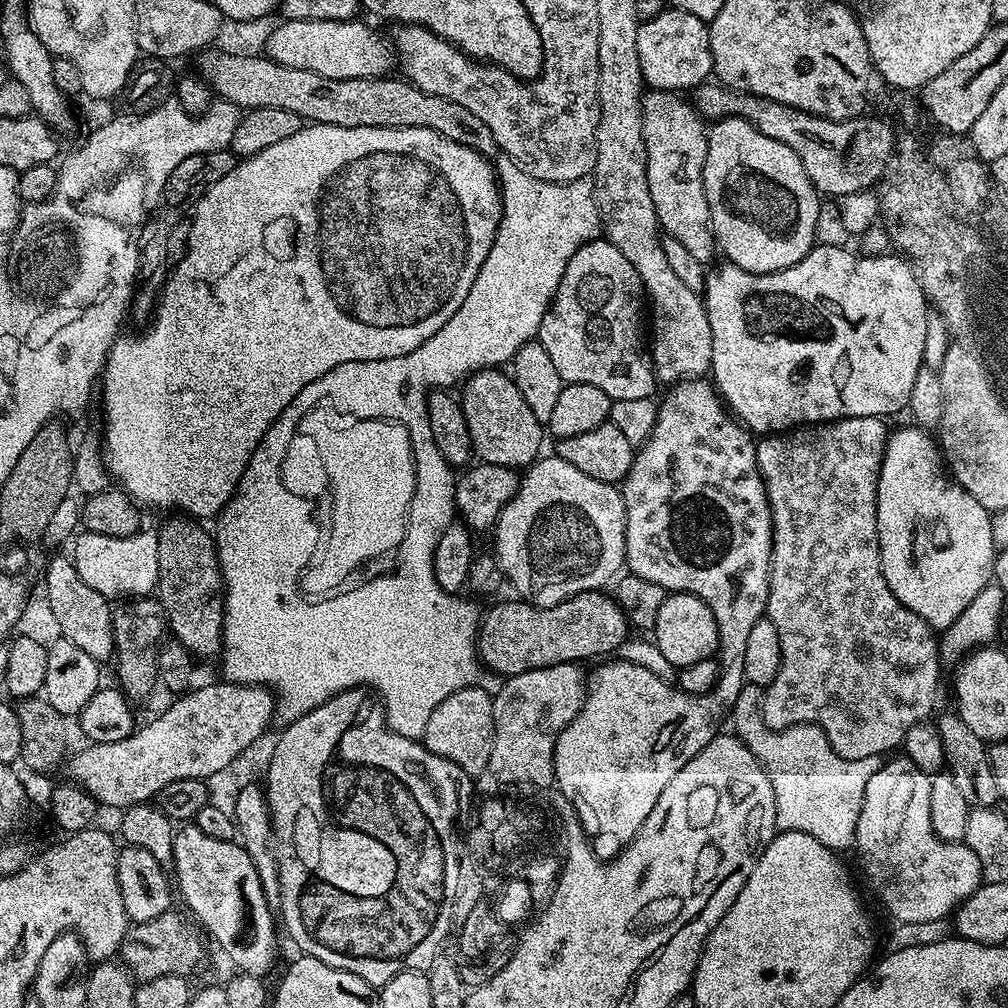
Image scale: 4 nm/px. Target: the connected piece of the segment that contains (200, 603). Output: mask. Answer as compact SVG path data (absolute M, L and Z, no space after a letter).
M183 514L173 517L156 532L158 580L155 591L174 640L193 657L219 657L224 642L224 579L216 557L216 541L211 531L204 532L203 523Z

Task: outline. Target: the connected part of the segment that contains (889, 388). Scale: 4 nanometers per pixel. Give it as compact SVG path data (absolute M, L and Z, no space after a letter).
M816 244L806 254L806 258L794 262L794 266L766 274L747 272L727 262L720 262L717 268L709 267L707 269L702 299L712 335L710 376L725 405L749 432L779 434L801 426L845 420L848 416L888 418L891 412L896 412L899 408L903 409L907 405L910 389L914 387L914 378L918 378L918 370L924 364L926 330L930 326L929 300L924 296L916 269L903 255L865 256L857 254L855 251L853 251L854 253L848 251L847 247Z

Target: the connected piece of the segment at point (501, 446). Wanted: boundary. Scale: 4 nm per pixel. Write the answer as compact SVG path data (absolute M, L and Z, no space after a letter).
M487 367L469 378L462 395L475 459L494 466L527 469L541 455L540 443L546 440L545 429L538 418L534 418L530 406L526 406L526 398L518 394L518 386L512 381L511 375L499 367Z

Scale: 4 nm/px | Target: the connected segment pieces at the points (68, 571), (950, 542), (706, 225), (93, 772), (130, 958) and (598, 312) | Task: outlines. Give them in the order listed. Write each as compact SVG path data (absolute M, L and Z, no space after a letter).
M66 555L56 556L48 564L42 576L42 583L46 586L46 598L50 600L50 607L58 618L61 627L61 637L74 642L90 654L97 662L111 661L115 650L114 630L112 629L113 605L110 600L98 593L91 586L86 586L78 576L73 561Z
M911 427L900 428L897 432L895 429L889 435L888 442L884 445L884 457L882 458L882 466L880 467L880 477L876 483L876 525L878 526L878 546L880 547L882 574L886 578L886 586L890 586L894 598L898 598L898 602L902 602L902 606L914 610L914 614L918 614L918 618L925 620L929 628L933 630L945 630L966 610L970 602L982 592L984 587L993 583L994 577L992 571L994 570L998 545L992 533L992 516L984 509L982 502L978 502L978 498L974 498L961 484L957 484L946 471L946 465L940 451L939 443L933 437L931 440L928 437L931 435L923 427Z
M645 91L642 114L644 115L644 141L646 142L646 182L650 186L650 199L654 201L656 223L664 236L677 239L698 262L707 265L712 255L717 255L716 235L712 232L710 206L706 202L706 190L702 170L706 166L708 128L696 105L679 92Z
M219 683L204 684L201 688L196 686L183 695L177 695L161 716L154 717L149 724L141 723L131 736L122 738L122 742L84 746L88 748L67 761L66 769L73 776L69 777L103 807L105 804L108 808L123 810L159 797L161 790L170 786L170 782L178 782L182 778L207 781L208 776L226 771L251 744L253 747L259 741L261 734L269 730L268 716L271 717L274 712L274 696L269 689L258 684Z
M176 910L158 914L158 918L150 918L150 922L132 924L118 953L124 968L140 982L163 976L191 977L191 972L204 960L205 937L189 924Z
M603 238L582 245L566 262L562 282L540 323L538 339L550 354L558 374L565 384L598 386L611 400L622 398L646 398L658 388L656 372L652 369L652 357L646 340L640 337L640 300L645 299L644 287L638 278L638 270L622 255L622 250Z

